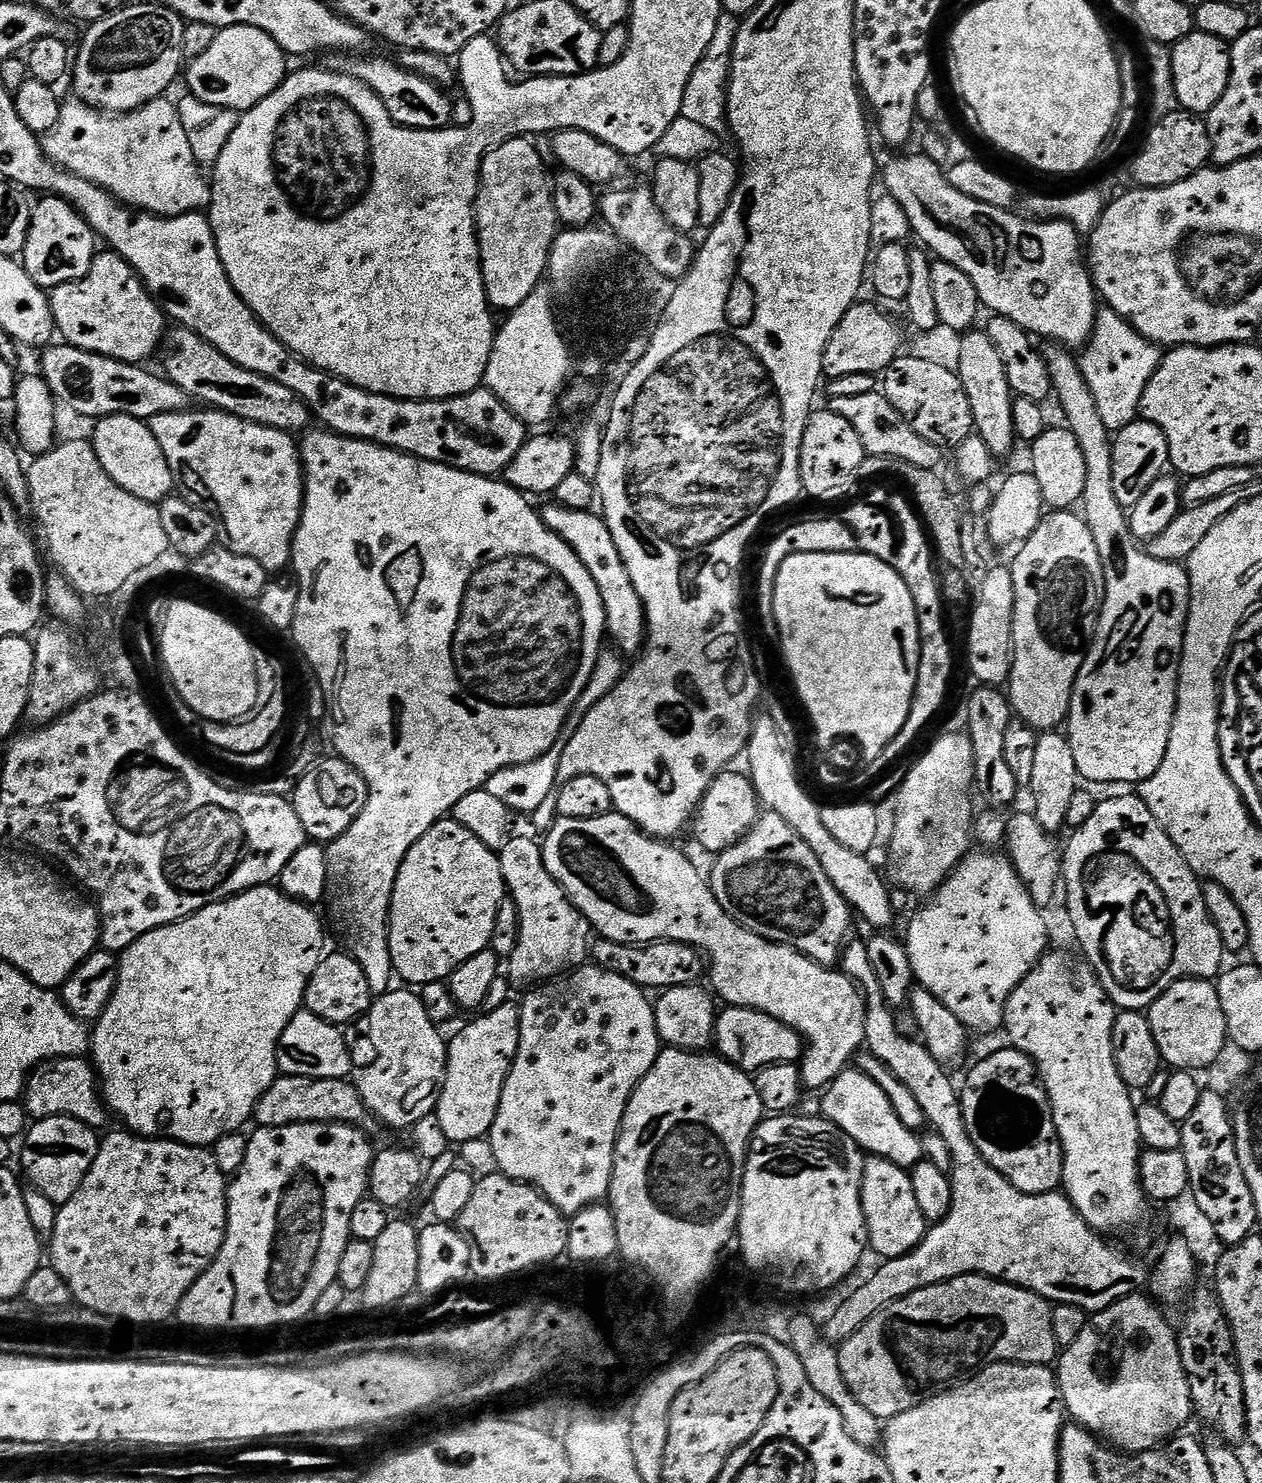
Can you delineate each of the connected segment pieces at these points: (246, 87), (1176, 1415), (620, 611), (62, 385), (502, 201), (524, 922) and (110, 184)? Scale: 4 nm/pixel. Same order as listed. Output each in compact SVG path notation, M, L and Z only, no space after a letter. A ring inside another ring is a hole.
M228 27L217 33L212 46L202 56L189 61L184 79L186 78L188 82L189 93L198 97L200 101L222 106L224 109L245 112L258 102L264 101L284 83L284 78L288 74L286 62L288 62L287 55L265 31L256 27Z
M1133 1294L1095 1313L1076 1341L1063 1349L1058 1360L1060 1399L1067 1415L1093 1436L1128 1454L1160 1447L1173 1439L1183 1429L1180 1427L1194 1416L1177 1329L1168 1325L1167 1318L1156 1309L1157 1301L1152 1300L1147 1300L1144 1294Z
M558 503L549 504L549 508L542 512L544 525L552 532L557 532L571 546L574 554L578 554L582 566L590 570L590 578L594 578L598 594L602 594L606 632L611 643L619 648L621 653L639 653L646 640L644 603L642 598L638 598L638 590L634 590L634 582L630 582L630 570L626 570L626 562L622 562L618 546L614 546L608 524L597 513L595 516L595 511L572 512Z
M56 342L45 347L42 355L44 357L40 360L41 370L39 369L39 371L42 373L42 378L50 386L52 395L63 407L65 404L70 411L77 412L80 416L92 416L91 418L133 416L139 420L150 422L158 414L182 412L189 407L190 397L174 381L160 374L155 376L154 373L147 372L140 364L128 364L125 360L115 360L97 352L87 352L67 342Z
M513 138L502 142L501 144L489 147L483 153L484 161L480 167L480 193L476 195L476 236L480 240L480 269L484 275L484 289L488 295L489 305L493 309L511 310L522 306L522 302L526 302L526 298L530 298L530 294L534 294L534 290L541 287L543 276L548 272L548 259L552 253L552 243L556 240L558 231L558 221L556 211L554 210L554 194L552 193L553 173L548 173L548 168L544 165L544 160L540 157L538 149L532 145L533 141L528 138Z
M513 835L502 851L499 852L502 878L507 895L516 904L520 919L520 937L518 946L512 956L506 960L506 976L516 988L532 990L537 986L551 982L583 965L590 956L590 925L583 914L572 905L572 898L564 891L564 887L546 870L544 849L528 836Z
M75 98L65 99L60 109L60 122L42 138L44 155L53 164L105 188L121 204L127 204L153 216L181 216L187 212L204 212L212 207L212 186L203 176L202 166L190 150L190 141L182 127L179 107L168 98L152 100L133 112L113 114L92 108Z

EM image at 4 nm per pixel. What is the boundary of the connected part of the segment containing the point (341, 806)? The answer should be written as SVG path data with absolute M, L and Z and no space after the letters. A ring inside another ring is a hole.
M331 758L324 760L309 768L305 776L296 784L296 790L292 793L290 799L298 818L304 827L305 837L312 842L331 842L338 839L362 814L362 810L368 801L368 787L345 760Z

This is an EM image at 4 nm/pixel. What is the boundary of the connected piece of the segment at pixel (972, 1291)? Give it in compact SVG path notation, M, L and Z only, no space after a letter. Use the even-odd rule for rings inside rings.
M959 1276L934 1286L926 1286L922 1290L914 1290L914 1294L906 1294L898 1302L883 1308L874 1318L870 1318L850 1339L843 1341L838 1348L842 1378L846 1378L846 1386L850 1386L850 1394L870 1410L881 1422L893 1420L898 1414L906 1414L906 1410L914 1410L922 1402L939 1392L945 1391L957 1382L963 1381L969 1374L975 1374L990 1364L1043 1364L1051 1365L1059 1355L1060 1347L1054 1334L1053 1305L1043 1300L1037 1292L1020 1288L1017 1284L1006 1284L1003 1280L994 1280L991 1276Z

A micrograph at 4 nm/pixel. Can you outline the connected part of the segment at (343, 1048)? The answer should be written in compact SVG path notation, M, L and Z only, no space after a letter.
M301 1010L290 1018L286 1030L282 1030L282 1038L276 1047L276 1066L283 1075L314 1078L315 1080L348 1080L352 1074L352 1049L349 1037L343 1036L341 1029L335 1024L318 1018L318 1014Z

